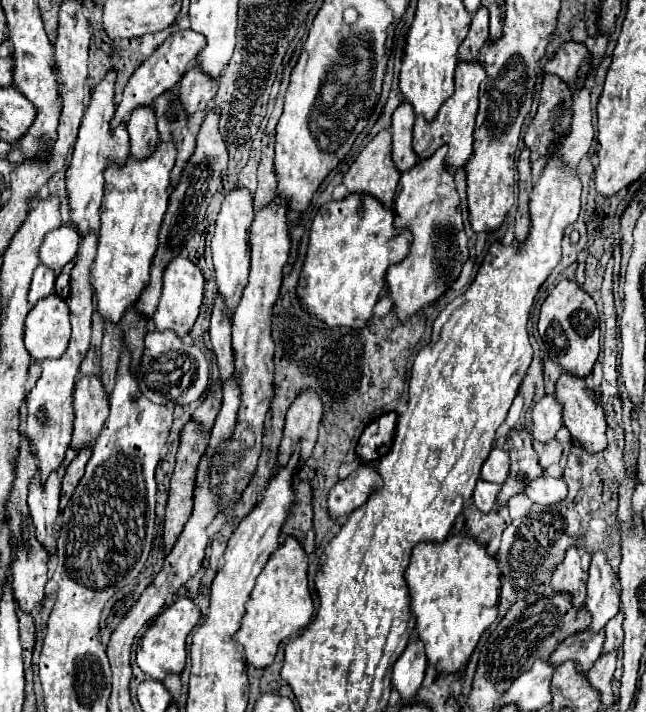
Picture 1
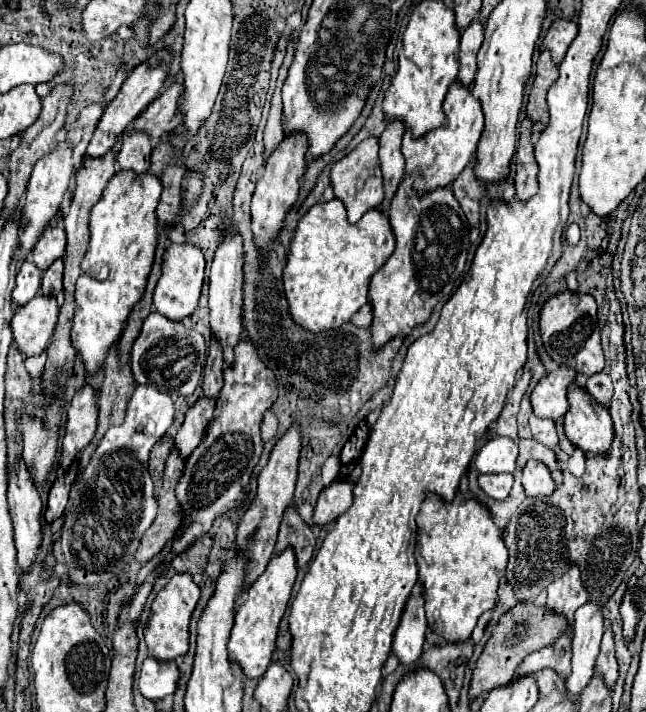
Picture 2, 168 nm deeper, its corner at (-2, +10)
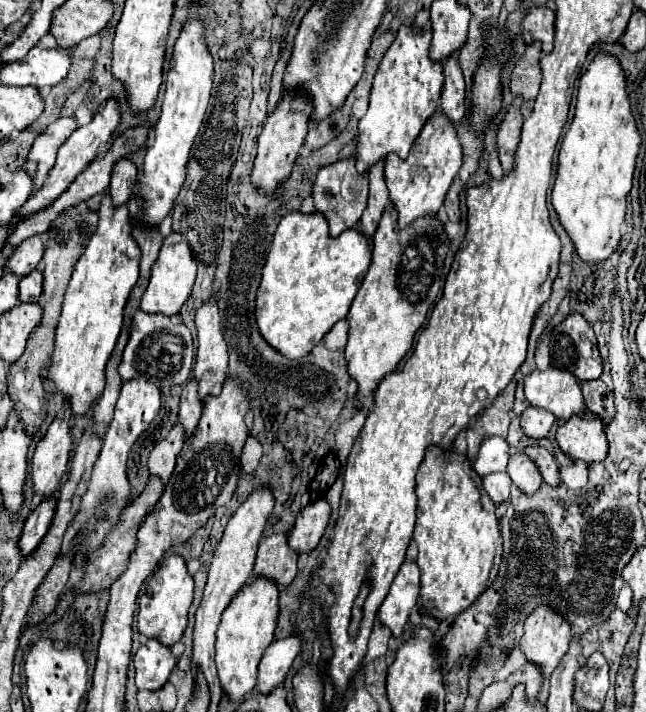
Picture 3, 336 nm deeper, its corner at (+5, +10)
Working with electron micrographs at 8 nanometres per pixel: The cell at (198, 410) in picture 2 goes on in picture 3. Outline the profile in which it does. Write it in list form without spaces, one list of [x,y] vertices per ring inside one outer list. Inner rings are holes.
[[[176,424],[170,434],[150,452],[148,458],[148,470],[156,476],[160,476],[164,482],[170,478],[172,470],[174,470],[174,462],[176,462],[176,454],[182,450],[186,434],[182,432],[184,428],[180,424]]]

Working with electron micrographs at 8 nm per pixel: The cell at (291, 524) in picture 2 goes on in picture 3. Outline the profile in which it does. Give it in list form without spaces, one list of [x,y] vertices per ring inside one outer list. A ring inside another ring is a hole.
[[[274,534],[260,542],[256,564],[254,564],[254,574],[270,576],[272,580],[278,582],[280,588],[284,588],[294,580],[298,572],[296,560],[298,560],[298,552],[288,546],[288,536]]]

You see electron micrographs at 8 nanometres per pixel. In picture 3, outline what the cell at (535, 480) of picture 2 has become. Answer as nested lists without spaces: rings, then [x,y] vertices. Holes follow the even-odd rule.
[[[522,452],[514,454],[510,458],[510,462],[508,462],[508,476],[528,496],[534,494],[542,486],[542,482],[544,482],[540,472],[538,472],[538,468],[534,466],[534,462],[530,458],[526,458]]]

